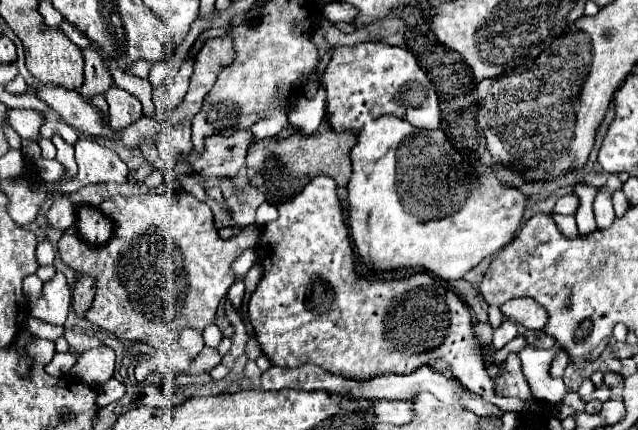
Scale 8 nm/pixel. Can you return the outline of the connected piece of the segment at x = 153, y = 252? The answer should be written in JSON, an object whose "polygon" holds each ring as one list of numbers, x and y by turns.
{"polygon":[[178,189,175,195,153,191,131,197,117,195,105,199,101,205,97,205,97,209,113,221,113,237,109,237,105,245,89,245,81,239,79,233,65,233,57,243,59,255,65,265,82,274,89,274,96,280,95,301,85,313,85,319,107,329,121,341,143,341,155,347,149,359,139,361,135,367,135,377,139,383,155,369,173,379,175,375,187,371,191,363,191,357,177,345,177,331,183,327,195,327,197,331,203,331,205,325,213,323,215,311,233,283,233,277,229,273,231,261,243,249,256,247,263,226,245,228,239,237,223,241,213,225,213,213,209,205,195,199,183,189]]}

